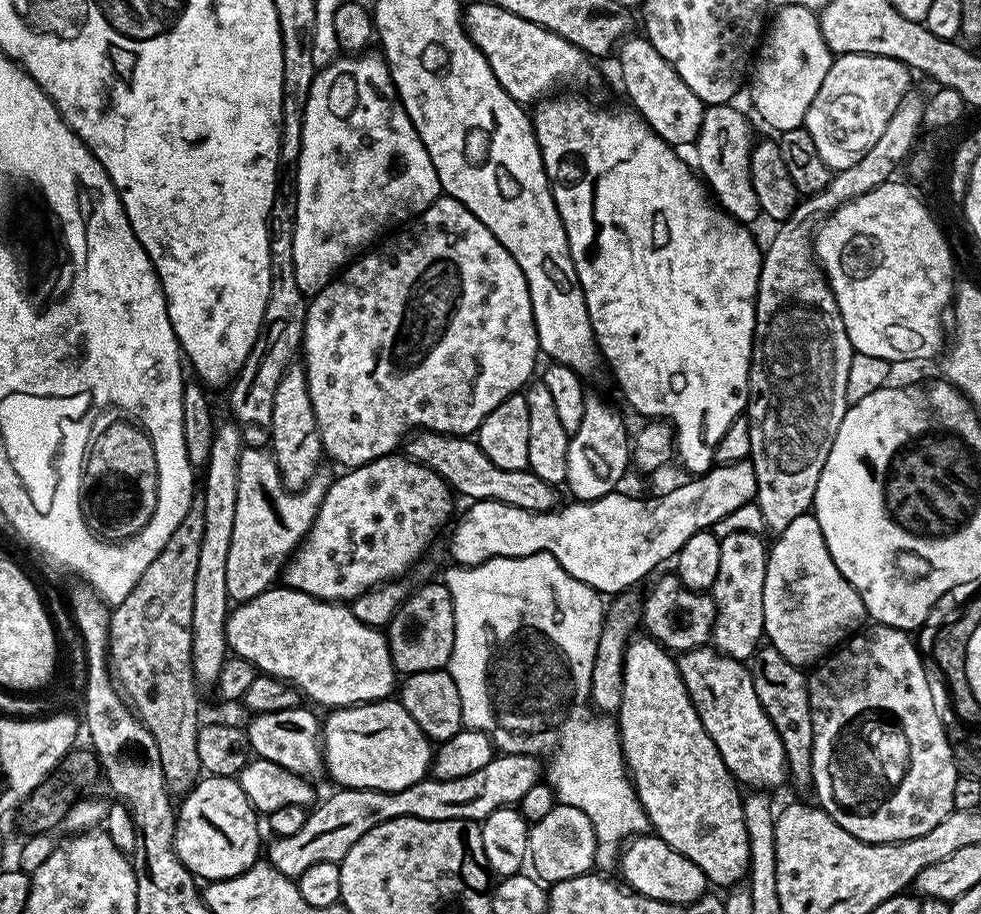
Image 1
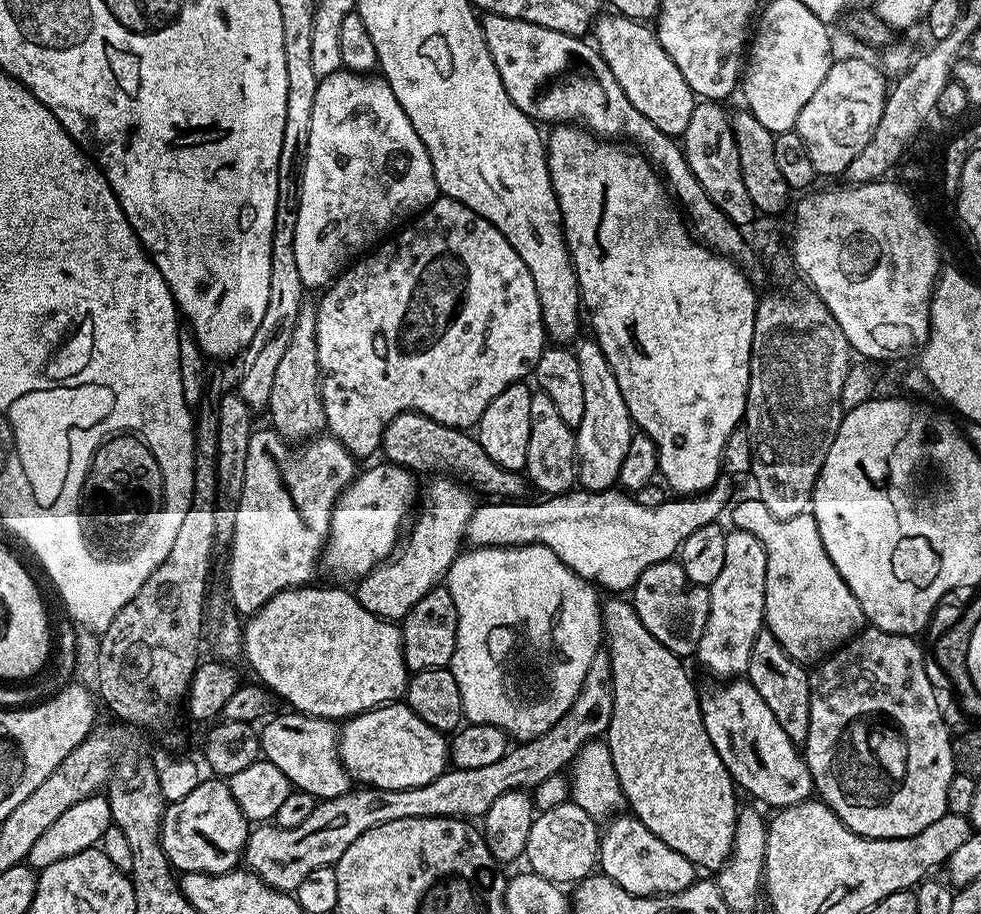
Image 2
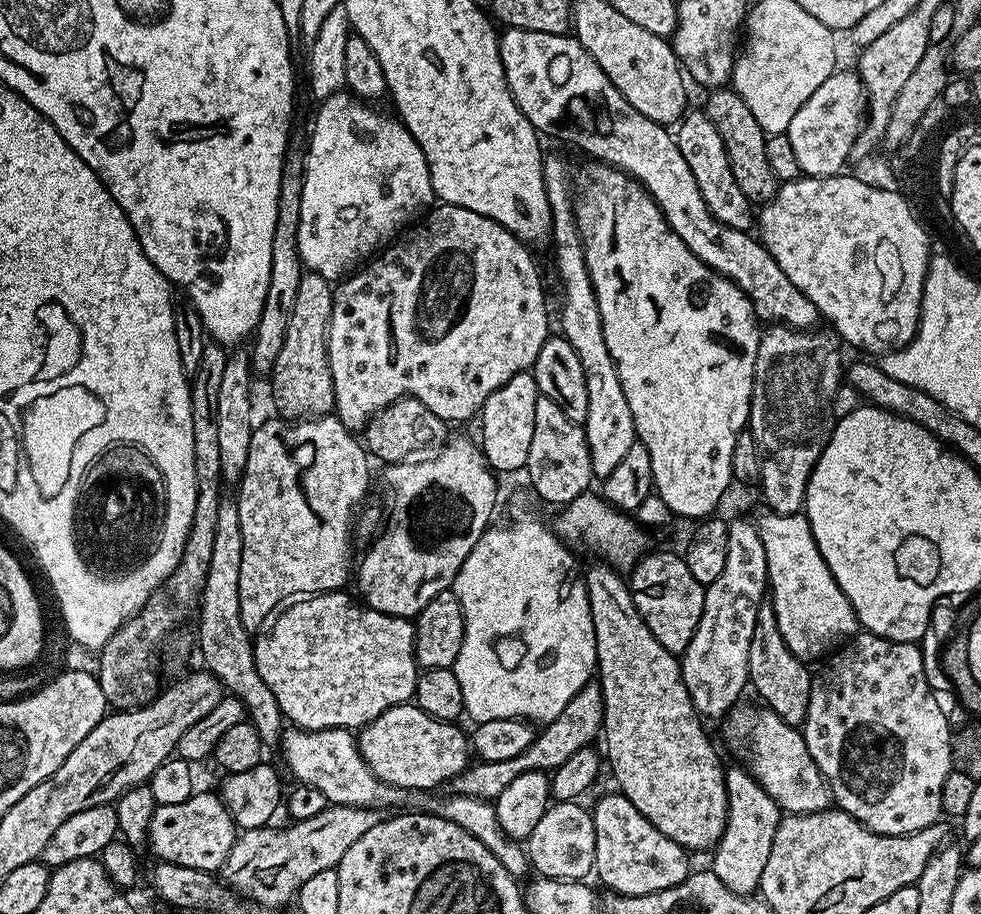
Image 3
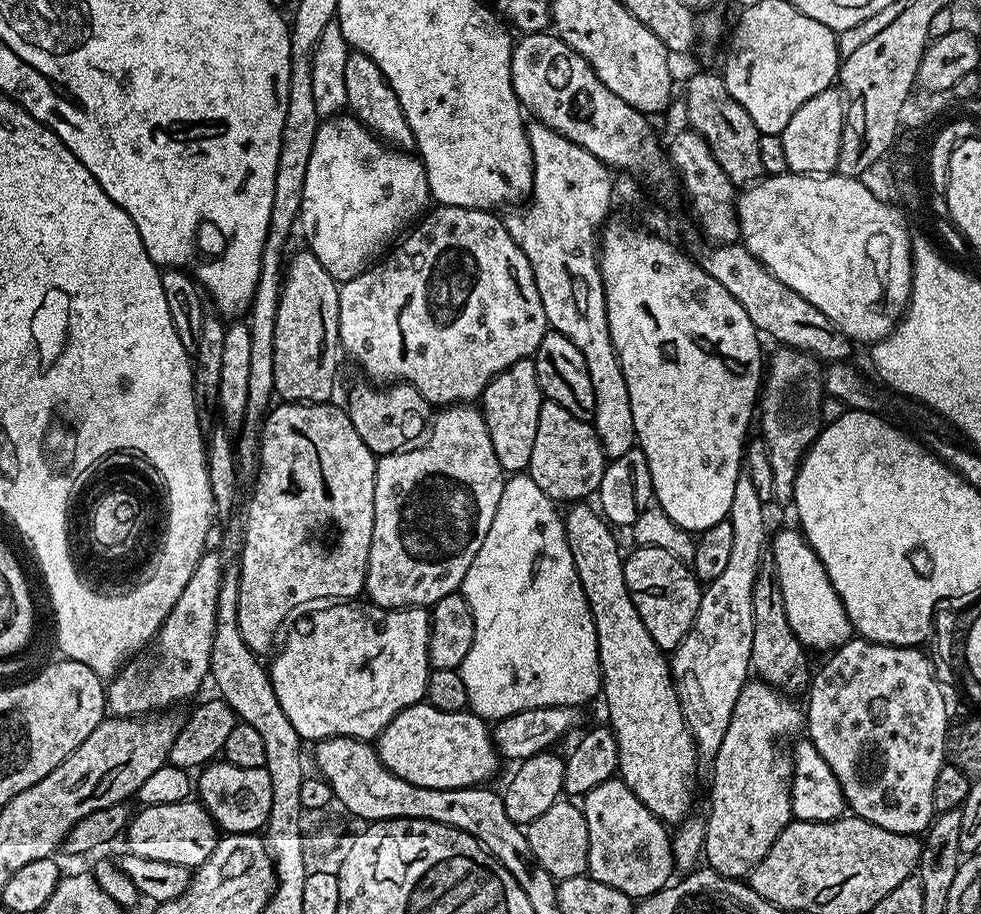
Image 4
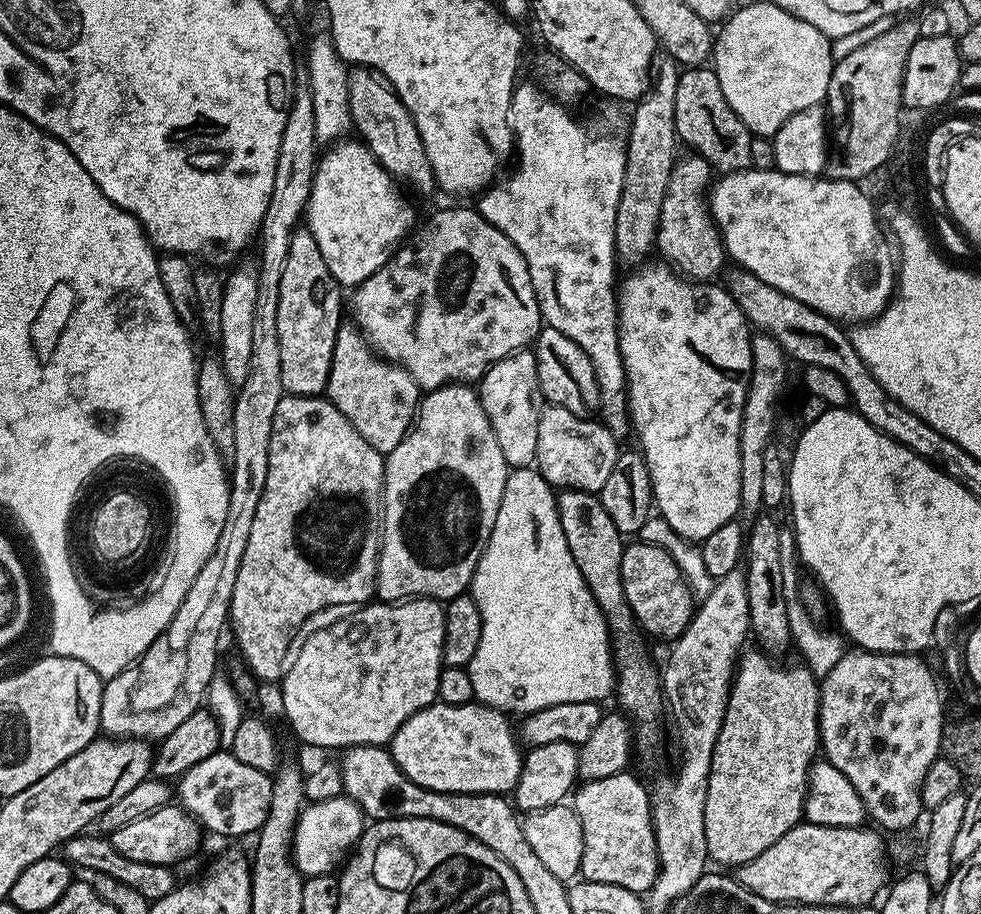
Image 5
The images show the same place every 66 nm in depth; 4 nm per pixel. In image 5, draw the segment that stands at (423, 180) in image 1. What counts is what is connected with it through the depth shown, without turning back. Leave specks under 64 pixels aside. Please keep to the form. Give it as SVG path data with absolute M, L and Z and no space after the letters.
M341 139L325 152L328 153L319 157L312 179L306 209L306 227L310 234L314 234L314 242L318 242L318 250L322 250L322 258L326 261L326 266L330 266L330 274L334 274L341 286L355 286L370 278L370 274L374 274L388 262L401 241L409 235L416 212L412 209L411 202L404 197L405 189L398 183L397 177L391 176L359 139Z

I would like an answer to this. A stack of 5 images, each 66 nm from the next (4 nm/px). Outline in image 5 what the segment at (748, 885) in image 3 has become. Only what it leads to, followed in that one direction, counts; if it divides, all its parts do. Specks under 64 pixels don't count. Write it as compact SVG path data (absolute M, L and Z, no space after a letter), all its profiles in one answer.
M745 651L741 655L737 666L736 675L732 677L732 689L728 691L728 701L724 711L722 730L718 734L718 742L714 742L714 758L710 766L710 782L706 786L706 846L708 847L708 859L713 865L725 864L728 870L741 868L746 862L758 858L762 850L770 850L782 834L786 834L795 824L804 820L804 799L808 793L808 769L817 759L820 747L820 686L818 678L803 663L796 662L793 668L783 668L780 662L763 651Z

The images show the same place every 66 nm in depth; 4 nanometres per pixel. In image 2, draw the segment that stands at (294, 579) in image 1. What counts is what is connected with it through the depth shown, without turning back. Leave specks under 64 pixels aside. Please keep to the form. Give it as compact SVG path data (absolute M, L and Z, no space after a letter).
M379 463L353 476L352 481L344 487L344 493L336 500L330 518L328 541L322 553L322 572L333 576L336 579L333 581L355 581L393 555L401 543L402 529L409 519L408 511L411 508L413 511L417 503L417 477L397 464Z

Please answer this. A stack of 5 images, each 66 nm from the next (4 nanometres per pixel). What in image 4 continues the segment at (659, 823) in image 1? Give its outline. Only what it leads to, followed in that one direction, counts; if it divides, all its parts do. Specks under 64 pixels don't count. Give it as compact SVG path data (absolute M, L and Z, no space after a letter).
M576 502L567 513L563 513L564 533L570 546L570 554L574 558L574 566L578 570L578 578L582 582L582 590L588 599L590 614L594 618L594 626L598 634L598 658L600 659L600 682L602 697L608 707L607 723L618 742L618 776L652 813L664 821L665 825L676 826L689 819L692 808L692 791L696 788L696 744L692 741L690 730L686 726L686 718L682 718L682 706L678 702L676 683L672 680L672 669L665 649L659 648L650 638L650 630L642 626L642 618L638 618L638 610L634 610L634 602L630 598L630 590L626 590L626 574L624 573L624 556L620 552L620 544L616 541L613 525L591 503Z

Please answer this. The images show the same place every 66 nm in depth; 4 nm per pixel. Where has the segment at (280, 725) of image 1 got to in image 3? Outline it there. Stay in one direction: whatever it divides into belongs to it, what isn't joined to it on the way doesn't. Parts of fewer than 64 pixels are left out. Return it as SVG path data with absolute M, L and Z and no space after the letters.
M285 727L280 738L279 751L284 751L288 768L299 783L314 786L314 790L326 794L329 804L354 806L355 808L378 808L387 810L391 804L404 804L410 796L409 789L393 784L383 784L366 766L360 753L357 737L347 728L327 728L308 731L307 728Z

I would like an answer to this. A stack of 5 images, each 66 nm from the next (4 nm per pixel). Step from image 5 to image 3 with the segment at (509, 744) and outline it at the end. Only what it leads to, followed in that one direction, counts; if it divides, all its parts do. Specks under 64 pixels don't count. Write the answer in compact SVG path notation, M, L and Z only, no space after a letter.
M415 703L399 704L393 708L387 708L381 716L374 718L370 723L364 725L358 732L358 743L360 753L370 766L372 773L376 775L383 784L393 784L399 788L415 790L415 788L436 788L439 784L447 785L460 772L470 764L470 740L462 729L456 728L455 723L445 722L438 718L430 718L417 708Z

